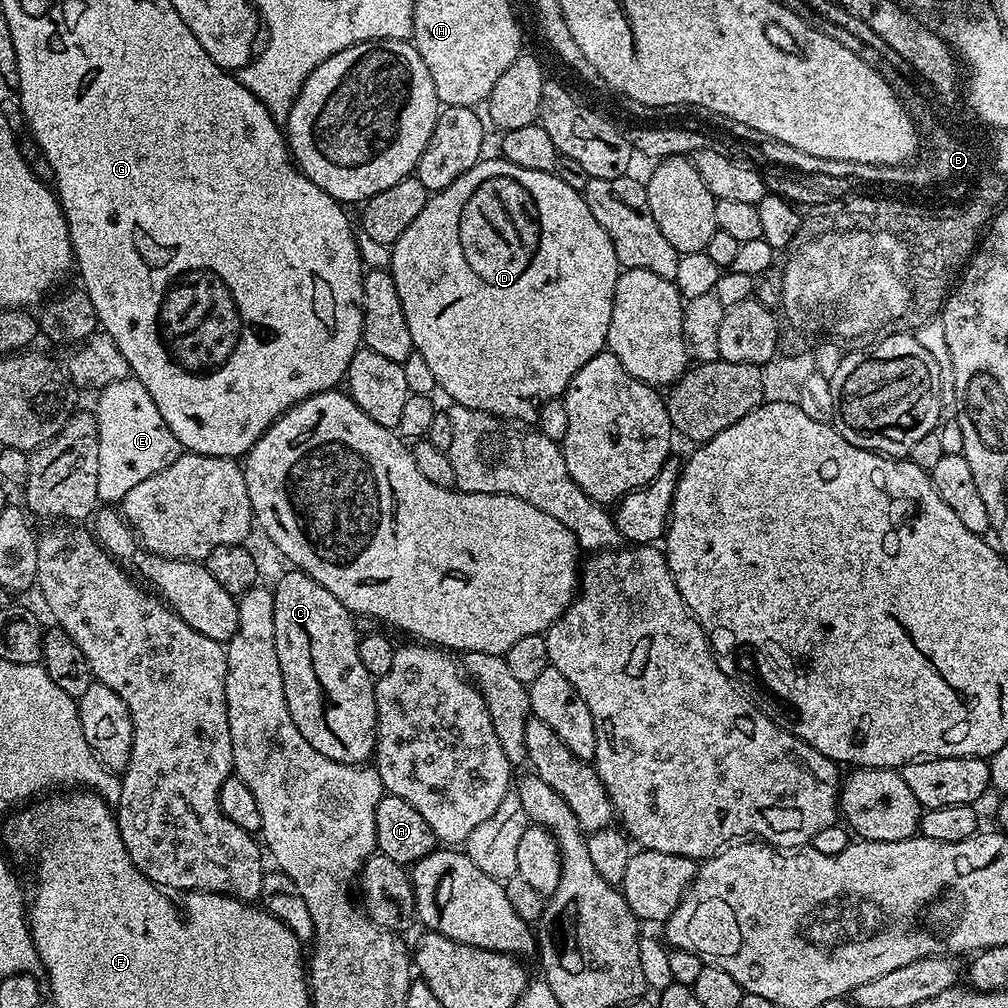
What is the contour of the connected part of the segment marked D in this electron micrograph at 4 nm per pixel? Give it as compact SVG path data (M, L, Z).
M482 158L470 166L466 174L454 178L450 186L429 195L426 206L422 206L422 214L418 214L418 218L406 226L402 238L391 245L390 271L398 290L398 302L402 302L402 314L406 314L406 326L410 326L412 347L429 364L437 389L441 393L444 391L452 404L489 412L509 422L532 422L546 402L563 397L570 386L570 378L574 378L574 374L578 374L578 370L582 370L590 358L605 351L612 317L612 299L622 269L606 230L598 226L598 218L590 214L590 206L586 206L581 193L566 186L566 182L553 173L522 170L522 166L514 166L514 162L503 158L488 159Z

